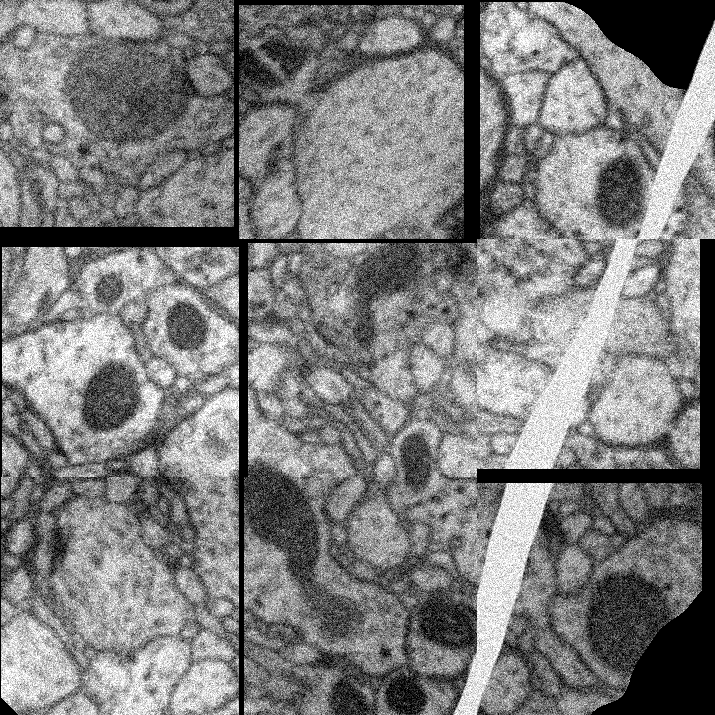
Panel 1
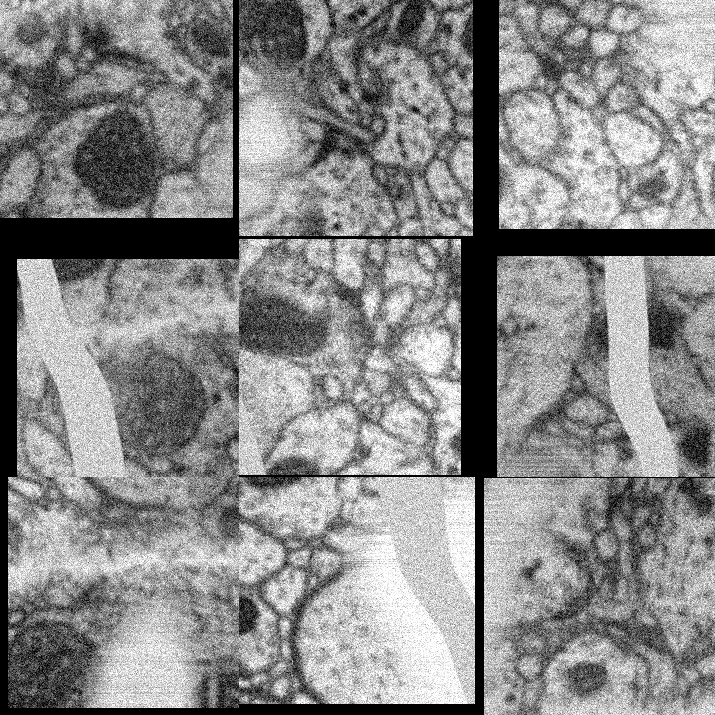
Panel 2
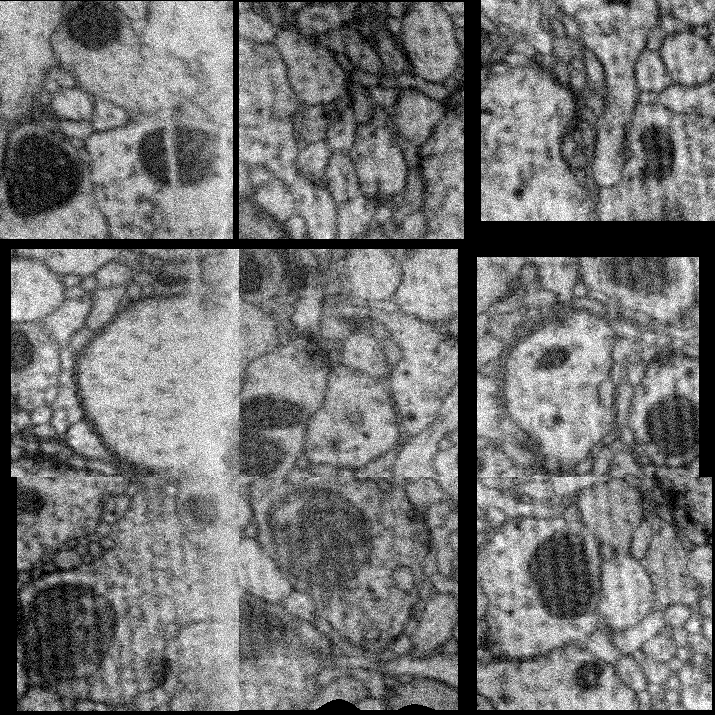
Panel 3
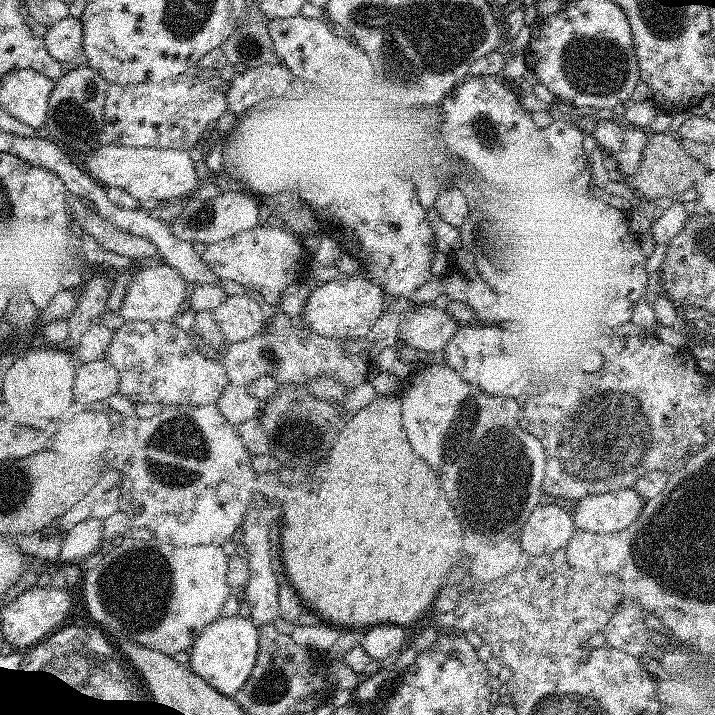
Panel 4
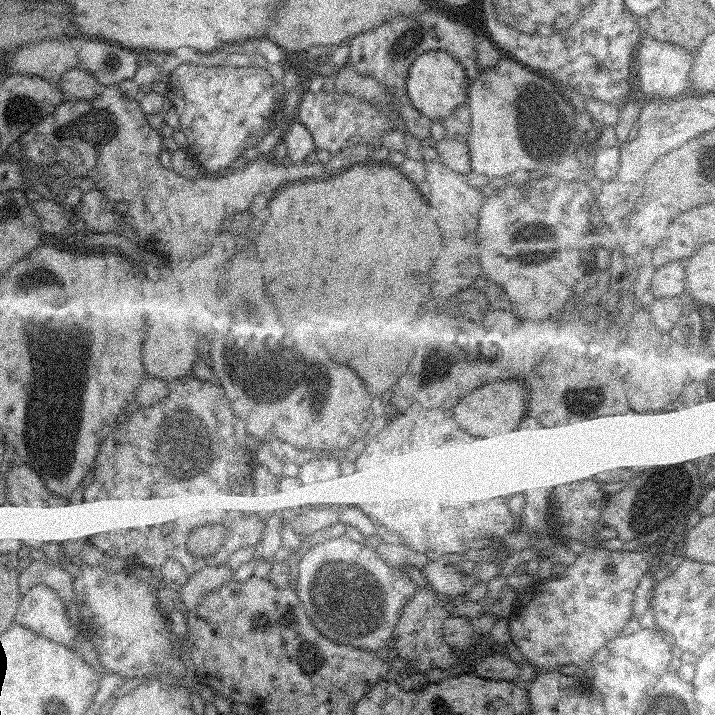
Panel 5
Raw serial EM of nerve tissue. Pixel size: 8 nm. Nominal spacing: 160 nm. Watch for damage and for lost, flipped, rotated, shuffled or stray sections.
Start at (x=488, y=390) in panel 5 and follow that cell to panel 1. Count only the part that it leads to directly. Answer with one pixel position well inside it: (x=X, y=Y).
(x=259, y=370)

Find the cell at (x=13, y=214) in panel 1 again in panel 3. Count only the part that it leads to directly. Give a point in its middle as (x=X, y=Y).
(x=442, y=615)

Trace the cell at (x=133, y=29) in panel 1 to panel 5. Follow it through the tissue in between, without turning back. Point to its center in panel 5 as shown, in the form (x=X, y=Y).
(x=170, y=351)

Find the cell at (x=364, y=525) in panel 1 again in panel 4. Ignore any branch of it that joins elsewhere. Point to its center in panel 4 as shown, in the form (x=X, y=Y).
(x=161, y=172)

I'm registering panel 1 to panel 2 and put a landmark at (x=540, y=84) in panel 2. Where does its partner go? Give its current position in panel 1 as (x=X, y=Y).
(x=582, y=435)

